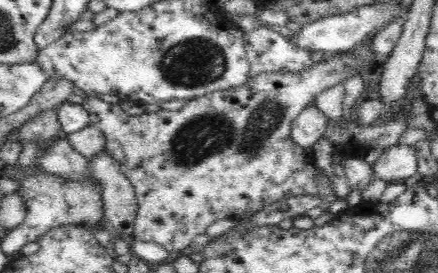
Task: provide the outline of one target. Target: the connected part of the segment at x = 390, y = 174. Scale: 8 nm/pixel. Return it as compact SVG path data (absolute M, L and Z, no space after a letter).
M394 145L387 148L371 166L373 176L385 182L398 182L414 177L418 170L416 153L412 145Z

